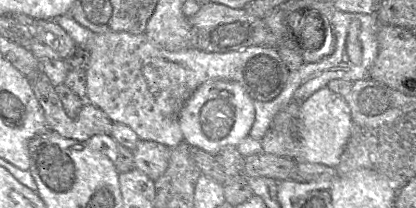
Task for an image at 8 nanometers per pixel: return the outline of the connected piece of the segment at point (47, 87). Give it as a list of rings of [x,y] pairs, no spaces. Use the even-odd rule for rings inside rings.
[[[43,73],[28,80],[43,109],[49,130],[64,138],[82,142],[98,134],[111,134],[113,122],[98,107],[86,101],[78,115],[71,118],[63,109],[54,86]]]

